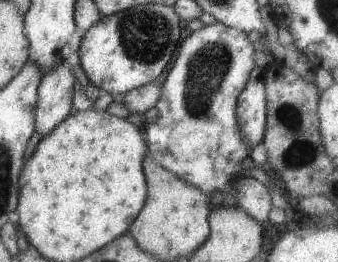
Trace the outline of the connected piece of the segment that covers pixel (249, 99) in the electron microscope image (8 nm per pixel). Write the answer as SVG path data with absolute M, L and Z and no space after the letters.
M252 67L249 80L237 96L235 115L240 138L254 148L263 139L266 111L265 88L262 81L262 68Z

